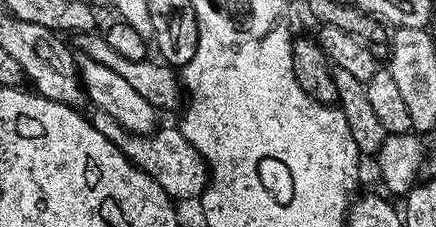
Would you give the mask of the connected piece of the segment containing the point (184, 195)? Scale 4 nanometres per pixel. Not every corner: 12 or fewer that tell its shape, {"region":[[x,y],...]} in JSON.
{"region":[[90,122],[173,201],[196,201],[210,168],[179,126],[135,135]]}

